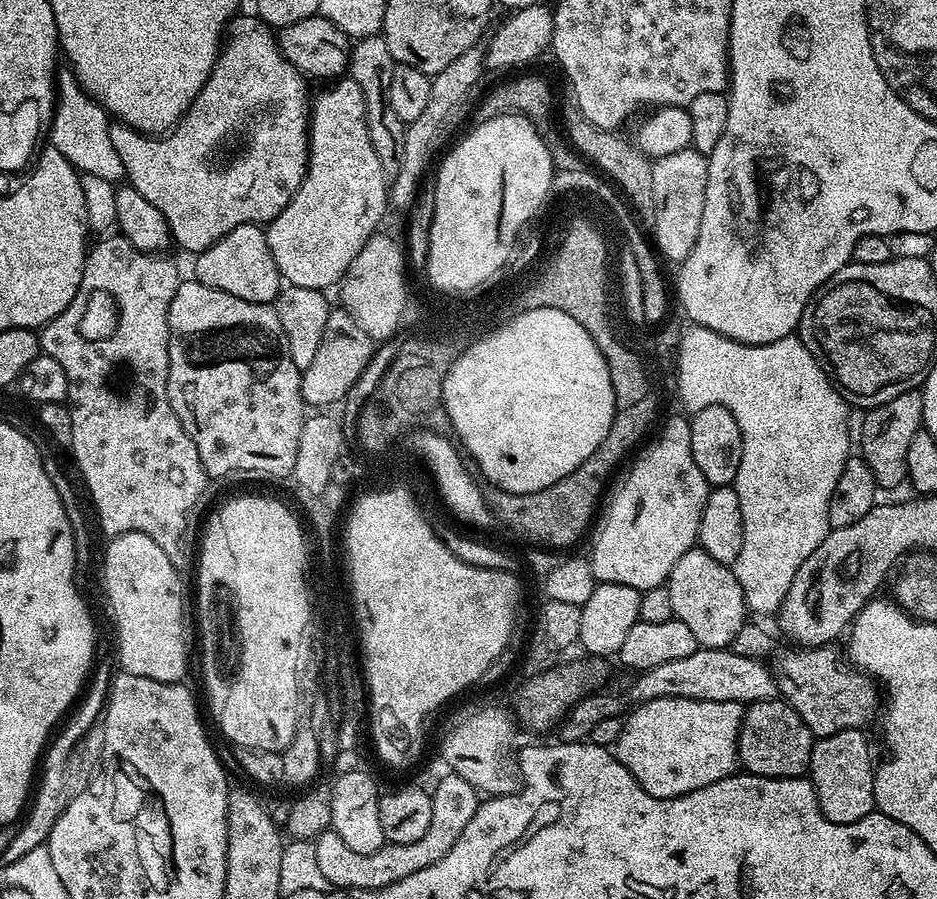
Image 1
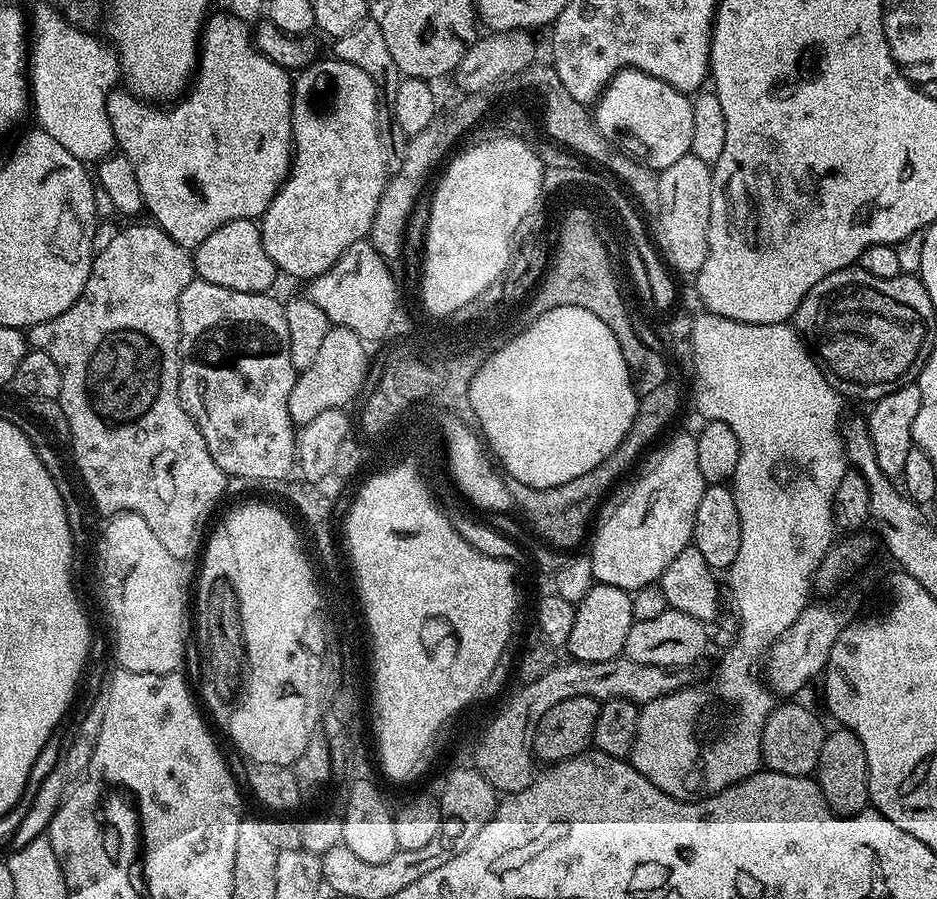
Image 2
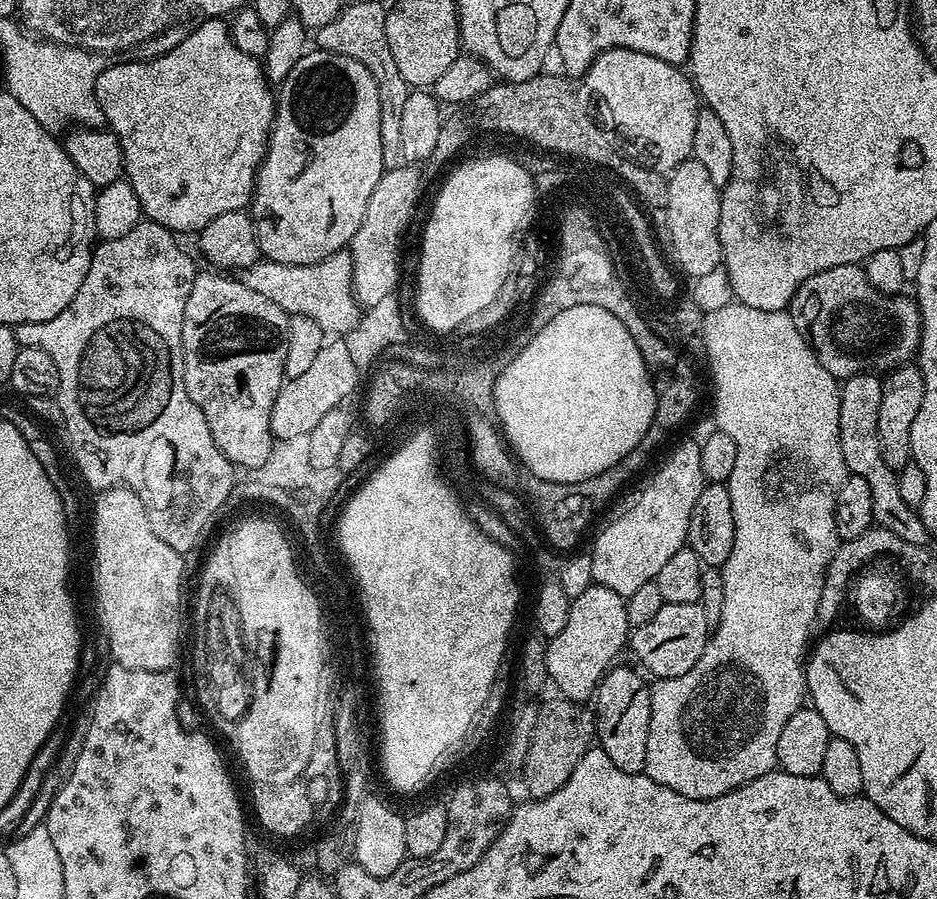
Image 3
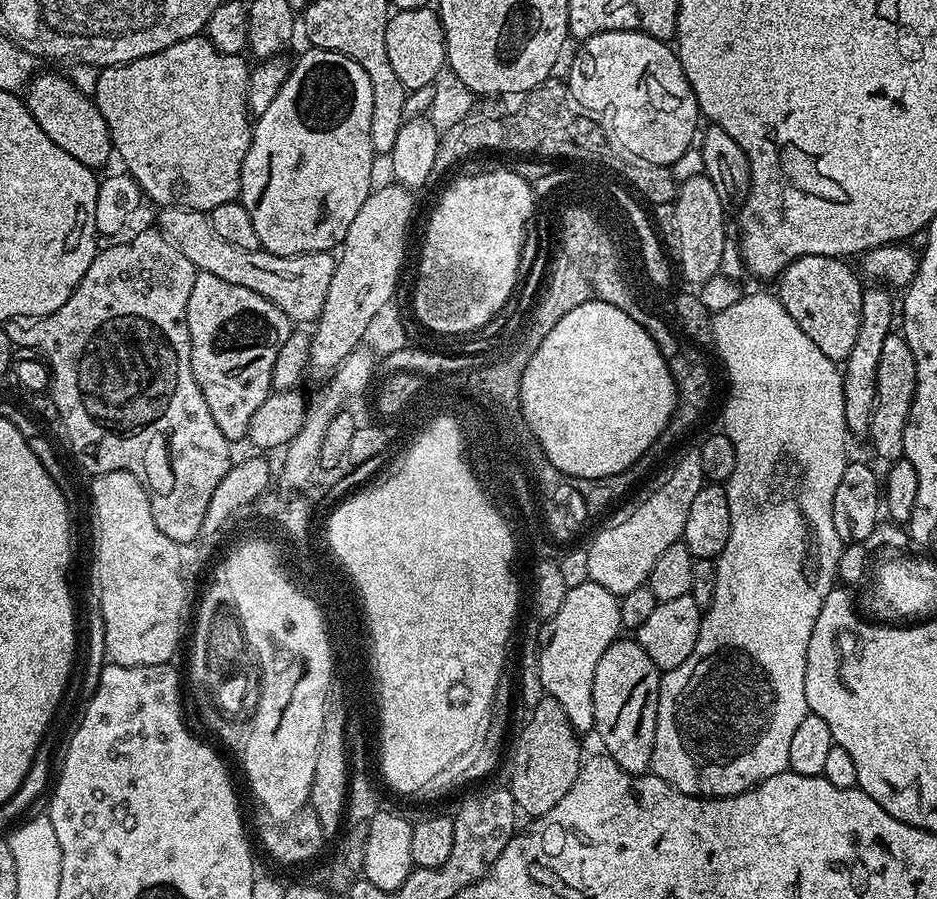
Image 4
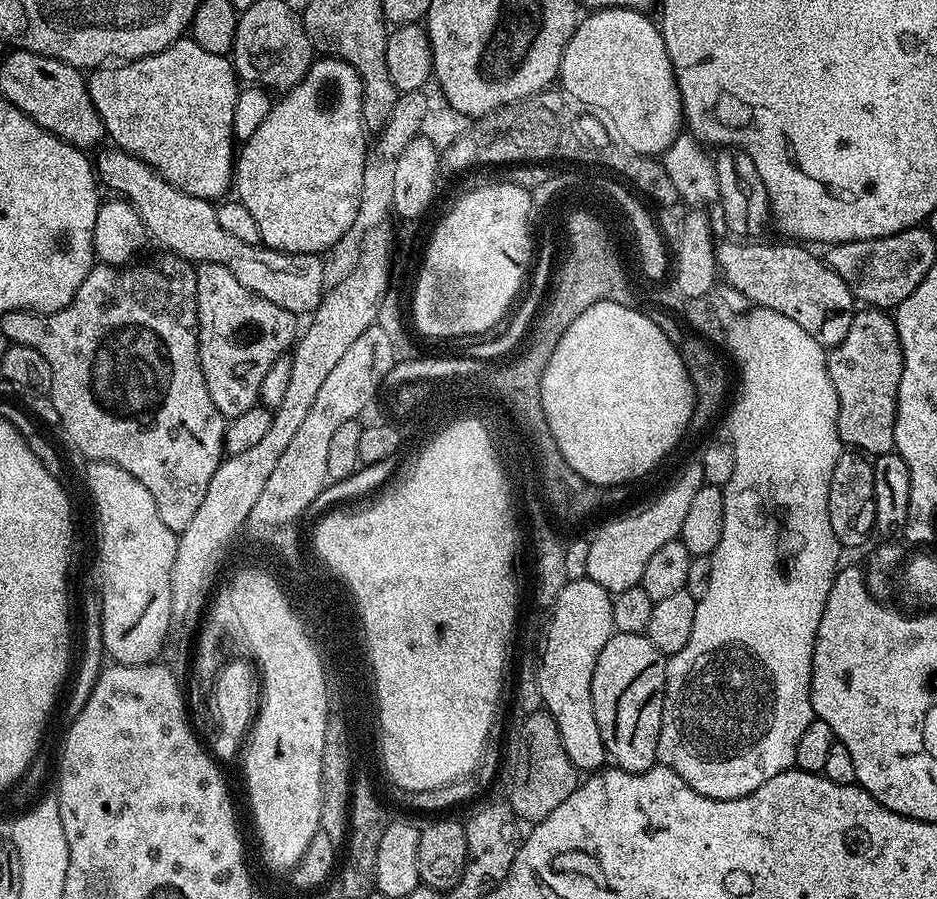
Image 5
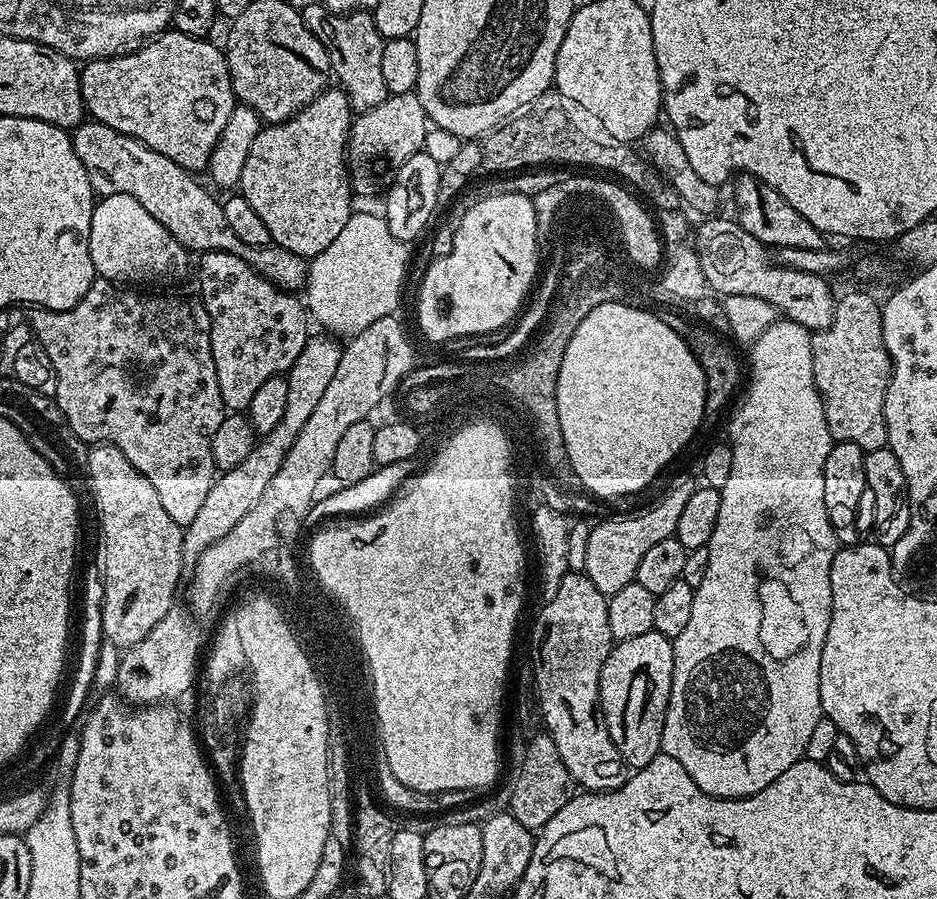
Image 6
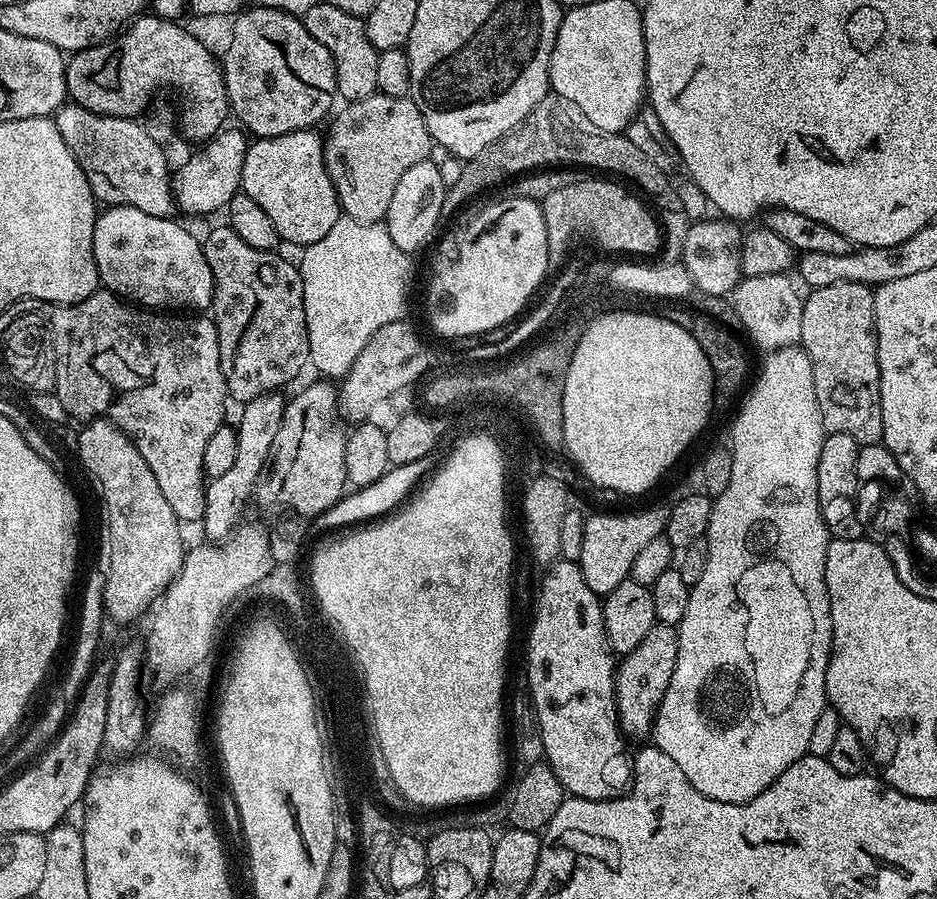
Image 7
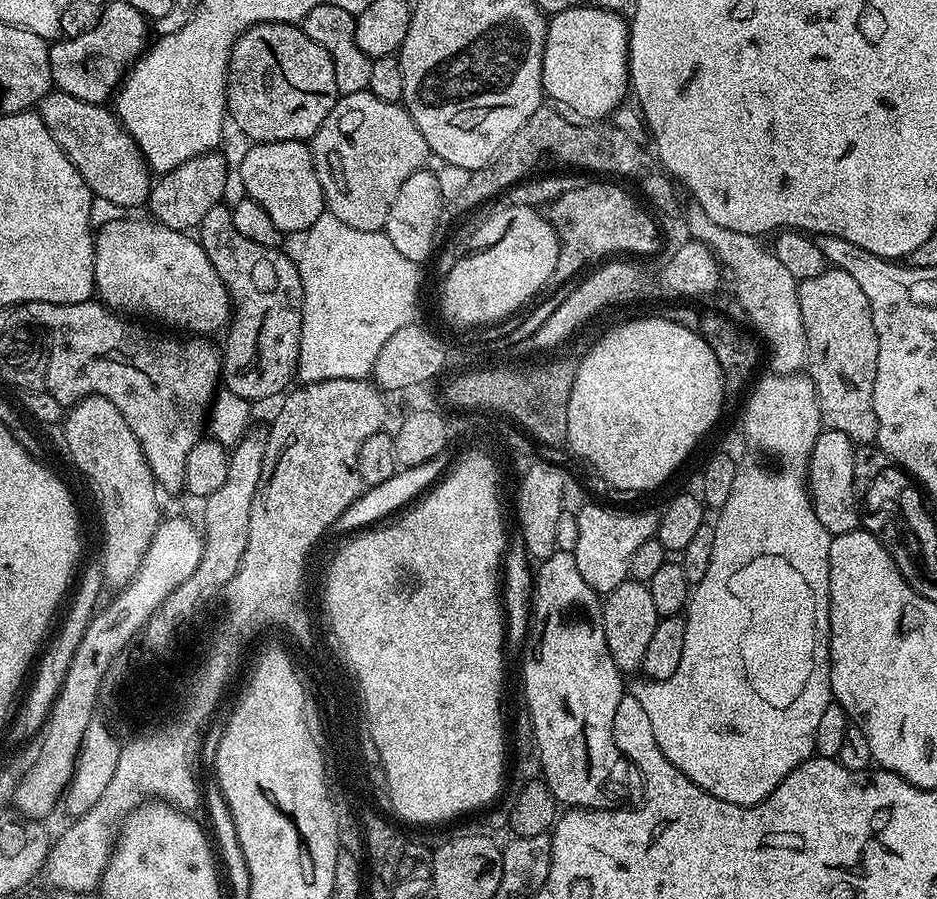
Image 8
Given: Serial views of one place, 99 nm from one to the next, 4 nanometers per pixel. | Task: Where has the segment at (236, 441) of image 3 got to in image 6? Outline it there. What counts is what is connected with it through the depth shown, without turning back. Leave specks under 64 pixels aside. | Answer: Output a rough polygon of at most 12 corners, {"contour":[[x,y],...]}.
{"contour":[[202,252],[225,409],[247,409],[310,335],[299,295]]}

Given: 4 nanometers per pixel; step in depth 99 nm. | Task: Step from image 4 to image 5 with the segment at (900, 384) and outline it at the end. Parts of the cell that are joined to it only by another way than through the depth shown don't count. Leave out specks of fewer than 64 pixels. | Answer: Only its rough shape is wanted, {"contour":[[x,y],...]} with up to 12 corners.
{"contour":[[861,307],[827,353],[841,445],[893,451],[904,355]]}

